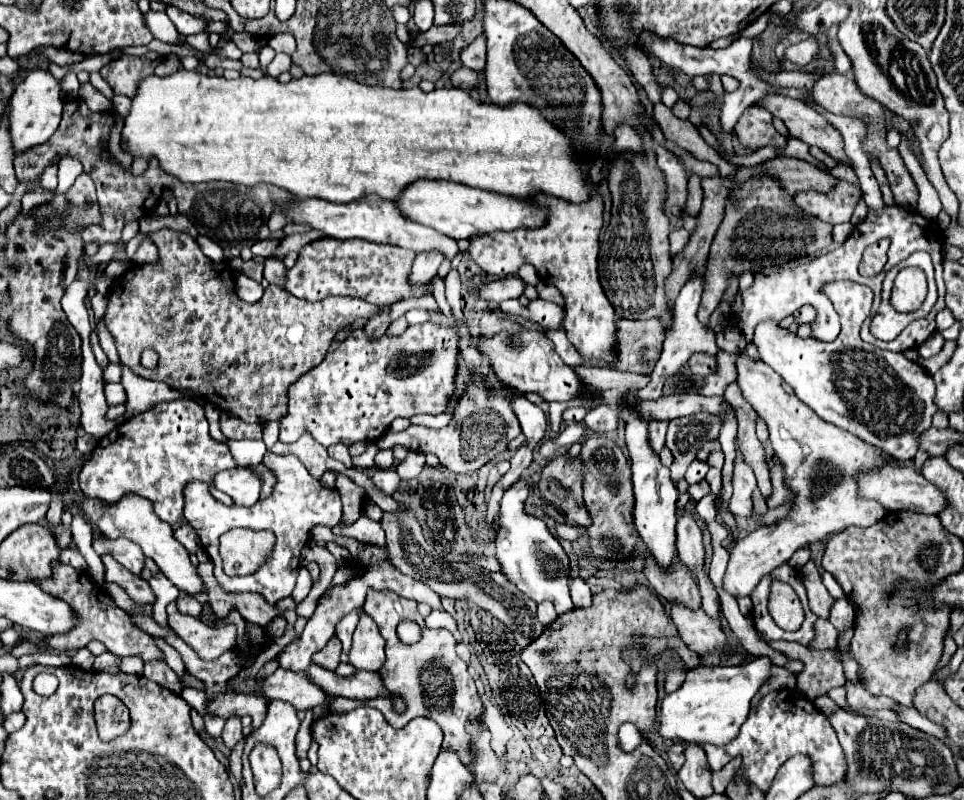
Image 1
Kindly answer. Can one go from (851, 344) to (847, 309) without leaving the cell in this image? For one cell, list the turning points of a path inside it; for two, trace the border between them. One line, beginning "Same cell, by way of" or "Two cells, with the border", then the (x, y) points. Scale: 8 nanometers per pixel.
Same cell, by way of (849, 332)

